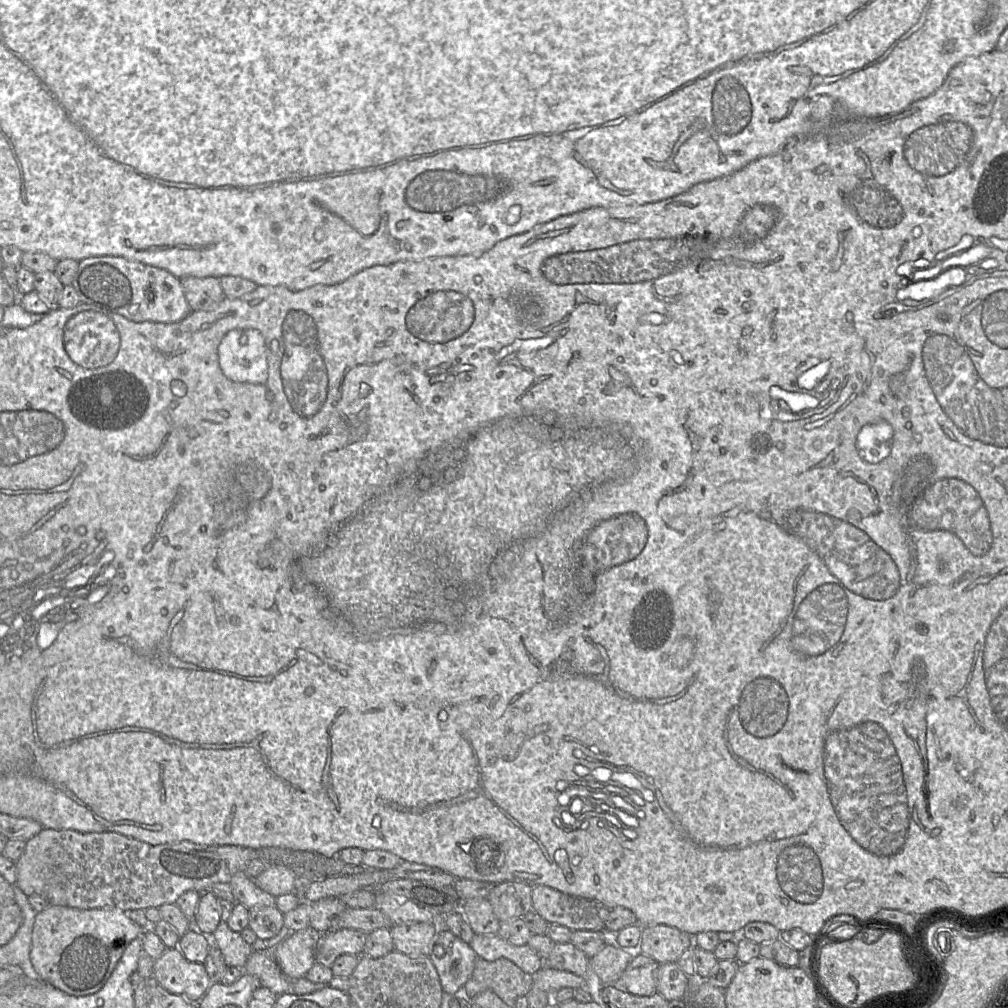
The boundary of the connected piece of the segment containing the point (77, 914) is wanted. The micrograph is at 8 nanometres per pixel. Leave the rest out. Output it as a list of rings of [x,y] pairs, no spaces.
[[[50,905],[35,916],[30,959],[35,971],[54,987],[74,996],[99,991],[128,944],[144,930],[116,907],[78,909]]]

